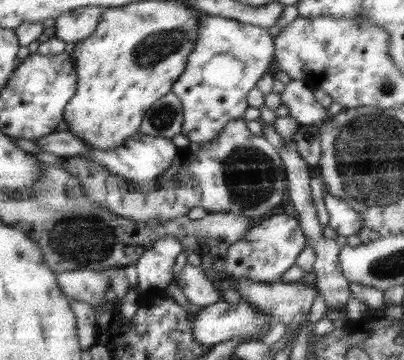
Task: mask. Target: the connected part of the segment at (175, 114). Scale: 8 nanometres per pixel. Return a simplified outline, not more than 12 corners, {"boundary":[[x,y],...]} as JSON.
{"boundary":[[167,93],[145,113],[141,131],[172,138],[184,124],[182,103]]}

